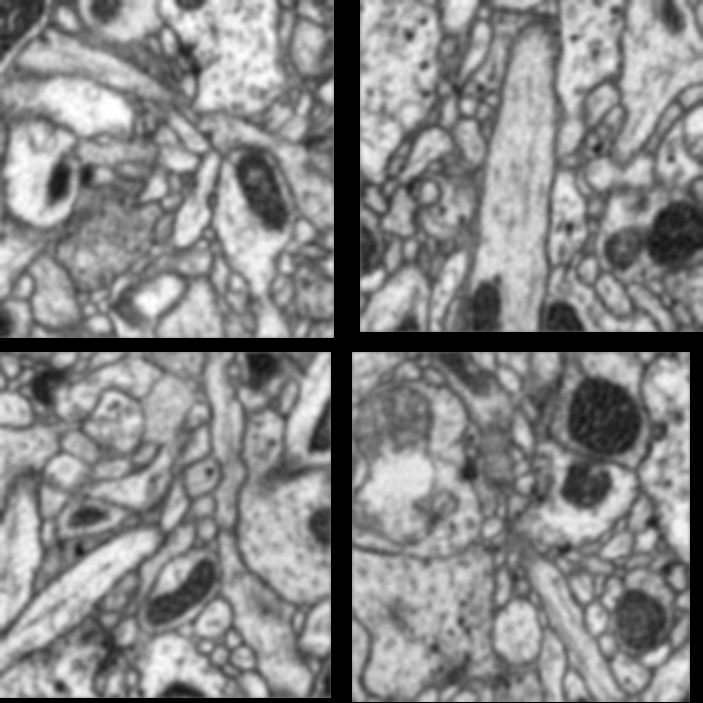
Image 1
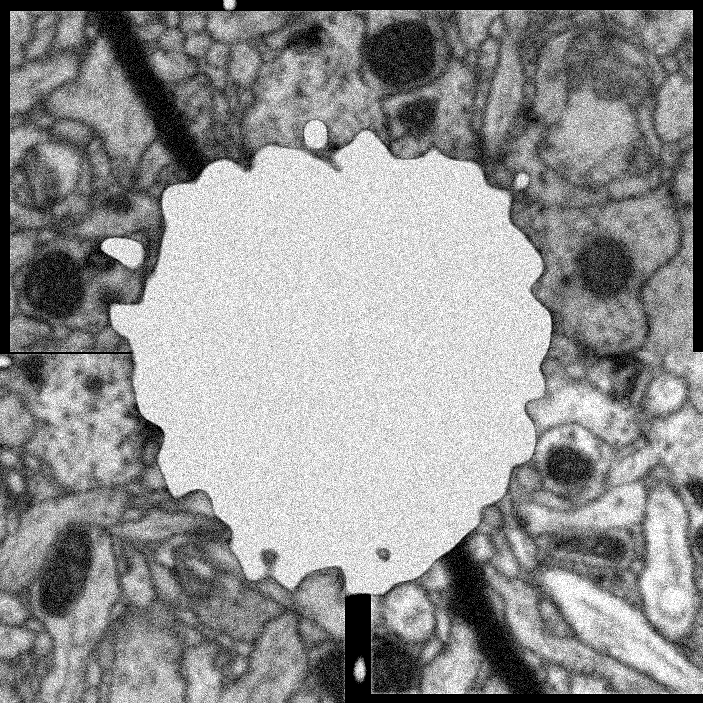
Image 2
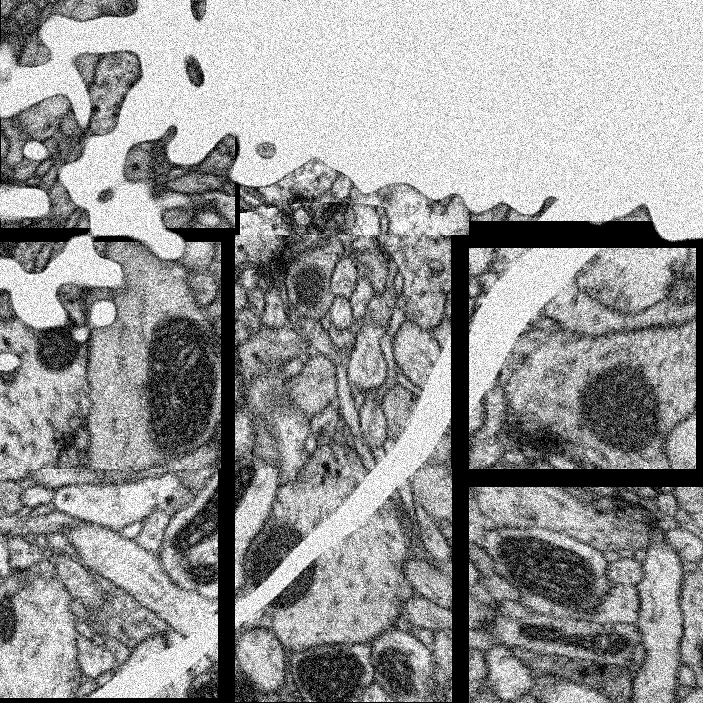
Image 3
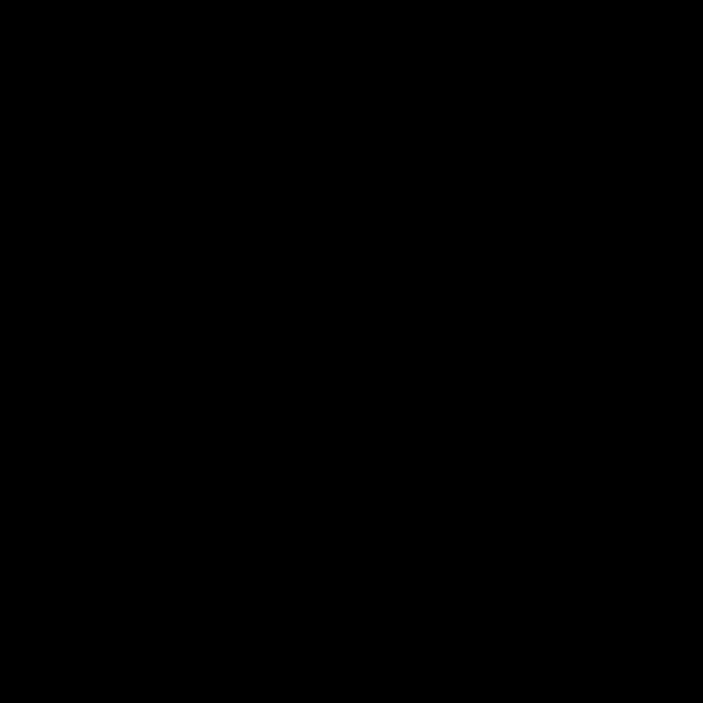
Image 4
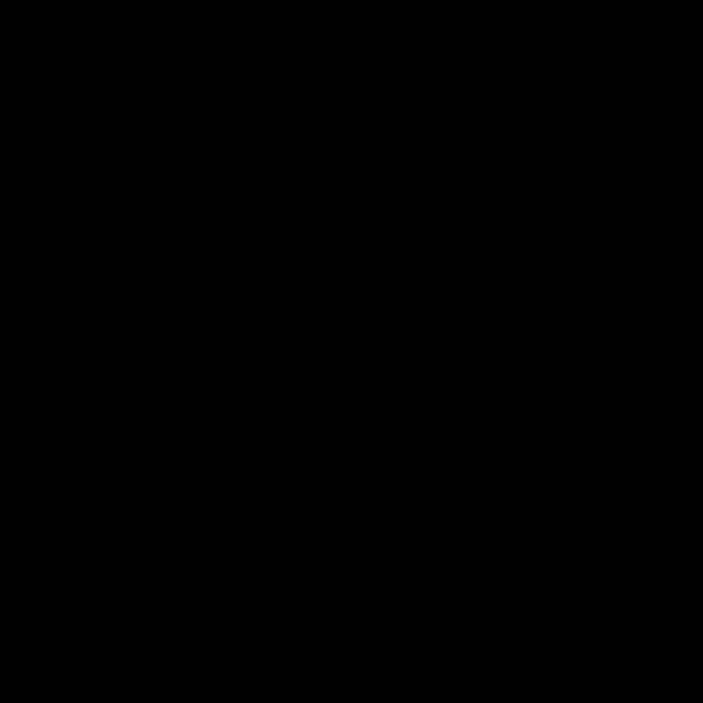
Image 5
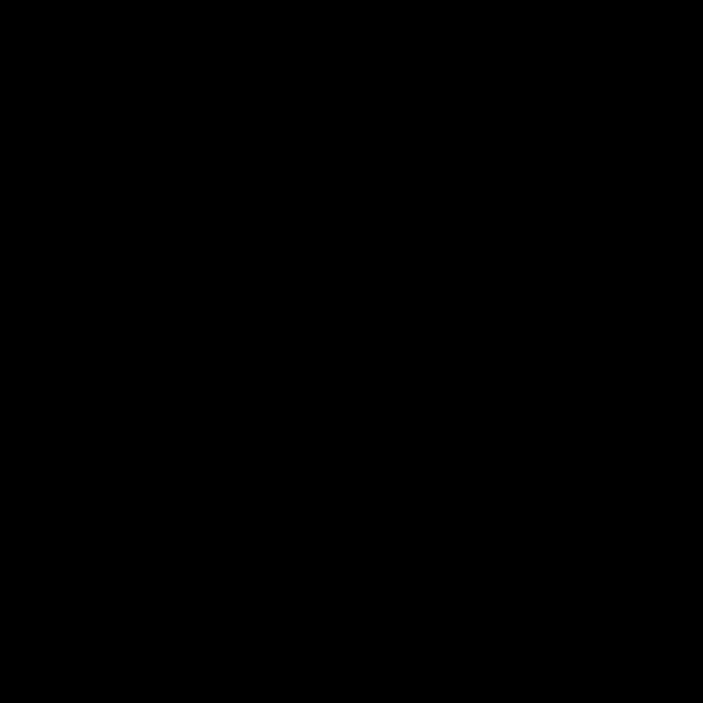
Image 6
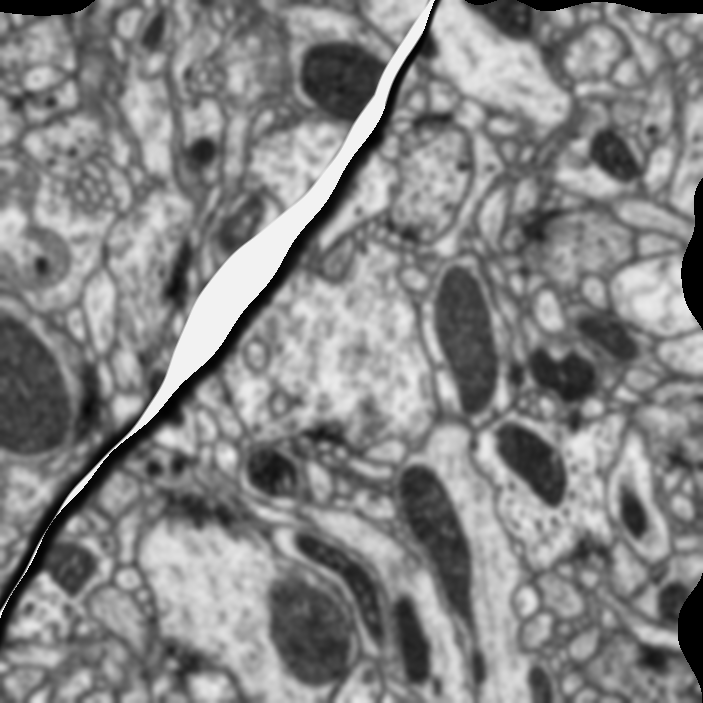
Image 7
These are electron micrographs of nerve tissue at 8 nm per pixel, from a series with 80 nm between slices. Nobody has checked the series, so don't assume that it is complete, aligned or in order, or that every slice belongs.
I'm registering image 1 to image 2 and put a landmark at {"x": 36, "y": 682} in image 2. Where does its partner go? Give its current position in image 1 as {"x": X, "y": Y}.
{"x": 295, "y": 306}

